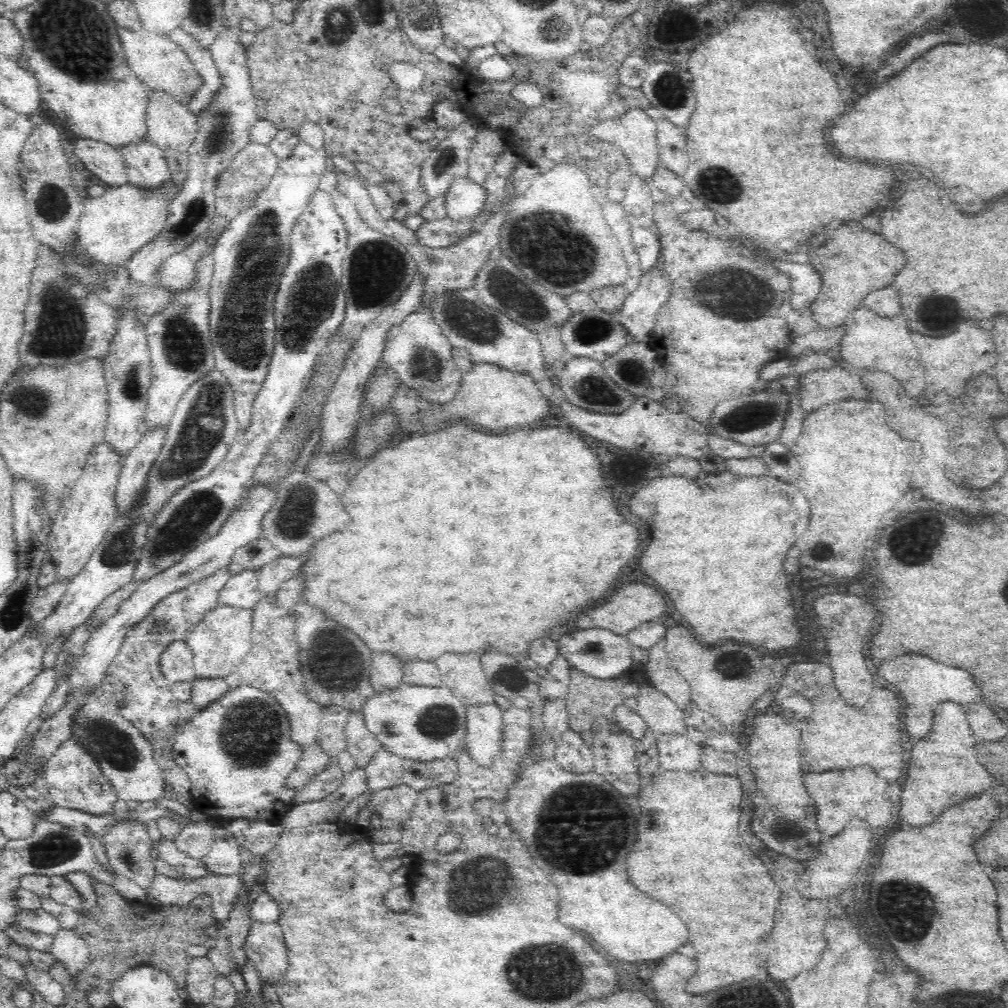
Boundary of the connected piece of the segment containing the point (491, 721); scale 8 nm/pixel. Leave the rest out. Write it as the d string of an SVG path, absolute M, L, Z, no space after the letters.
M478 703L478 706L468 708L468 742L465 746L480 764L490 764L494 760L492 756L499 753L504 712L495 703Z

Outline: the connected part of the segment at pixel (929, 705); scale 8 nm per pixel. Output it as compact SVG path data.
M900 656L900 658L894 658L894 660L886 660L878 670L880 670L882 678L886 678L888 682L894 684L894 688L898 688L898 690L895 690L898 696L902 692L902 698L906 700L904 702L906 704L904 706L906 720L904 720L903 726L906 728L906 732L914 738L928 736L928 730L932 728L934 710L940 702L972 704L982 696L974 678L966 670L954 668L954 666L944 666L940 662L934 662L932 658Z

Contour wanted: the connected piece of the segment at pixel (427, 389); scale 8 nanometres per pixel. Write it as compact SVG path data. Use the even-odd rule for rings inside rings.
M416 309L390 329L381 363L389 370L394 370L401 382L414 387L422 397L443 403L456 394L461 383L462 371L451 357L453 348L450 341L439 332L432 314L426 309Z

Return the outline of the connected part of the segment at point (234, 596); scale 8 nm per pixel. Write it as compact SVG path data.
M250 570L232 575L220 592L220 602L234 608L254 608L260 598L262 594L258 592L256 574Z

